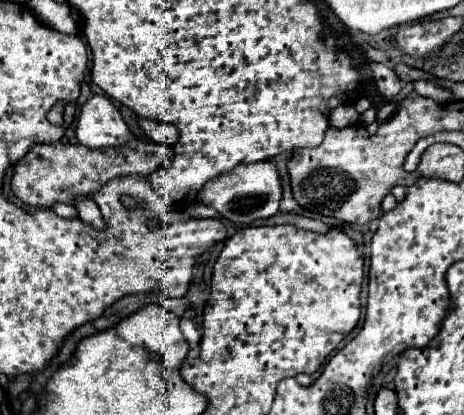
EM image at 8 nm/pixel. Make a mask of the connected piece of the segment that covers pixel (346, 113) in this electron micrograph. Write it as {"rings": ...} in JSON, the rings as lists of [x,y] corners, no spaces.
{"rings":[[[348,103],[338,105],[338,107],[332,109],[330,115],[328,115],[328,121],[330,121],[332,127],[348,127],[348,125],[358,123],[358,119],[360,119],[360,115],[358,115],[358,113],[354,111],[354,107],[348,105]]]}

